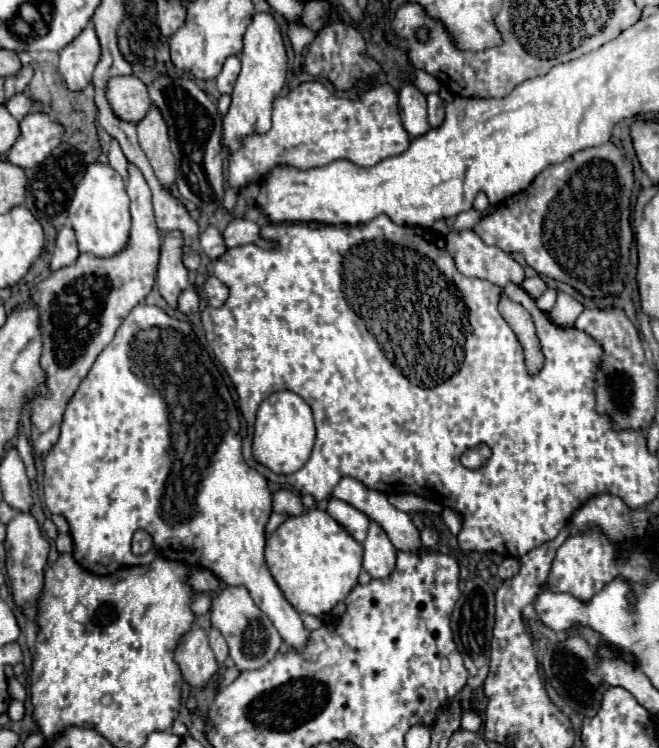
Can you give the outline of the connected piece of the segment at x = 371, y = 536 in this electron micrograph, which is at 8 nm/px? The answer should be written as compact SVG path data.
M374 520L368 528L368 538L364 542L364 570L372 578L386 578L394 570L396 548L392 546L388 534Z

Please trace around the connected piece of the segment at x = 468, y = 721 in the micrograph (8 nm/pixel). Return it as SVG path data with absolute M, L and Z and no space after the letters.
M464 712L462 714L462 728L470 730L470 732L478 732L482 726L482 720L476 712Z

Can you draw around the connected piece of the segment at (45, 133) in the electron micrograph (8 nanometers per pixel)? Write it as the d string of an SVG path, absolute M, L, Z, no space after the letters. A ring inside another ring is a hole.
M30 112L20 120L20 136L8 150L8 162L20 168L34 168L60 144L64 128L48 114Z

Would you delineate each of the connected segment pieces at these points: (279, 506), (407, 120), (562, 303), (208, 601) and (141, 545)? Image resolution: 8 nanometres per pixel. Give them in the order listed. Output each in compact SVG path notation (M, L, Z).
M278 490L272 496L272 508L274 508L274 512L288 514L288 516L298 516L304 512L300 496L292 490Z
M404 80L400 88L400 116L404 122L406 132L416 138L430 130L426 120L426 96L414 86L412 80Z
M558 292L554 308L548 310L548 318L552 324L556 324L560 328L572 328L582 310L584 310L584 306L576 298L572 298L564 292Z
M194 594L194 604L192 610L196 614L206 614L212 608L212 596L210 594Z
M140 530L134 534L132 539L132 551L135 554L141 555L148 552L152 545L153 541L148 533Z

